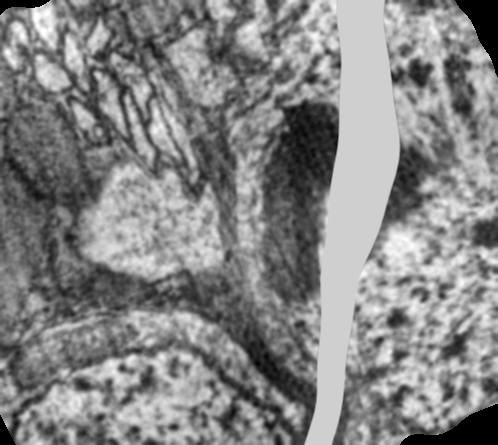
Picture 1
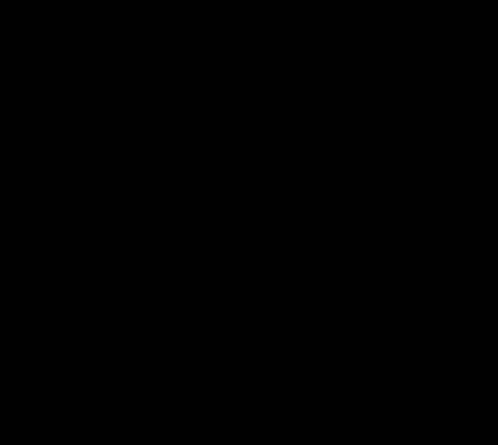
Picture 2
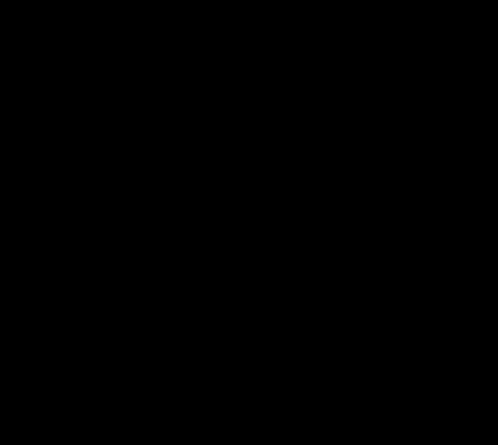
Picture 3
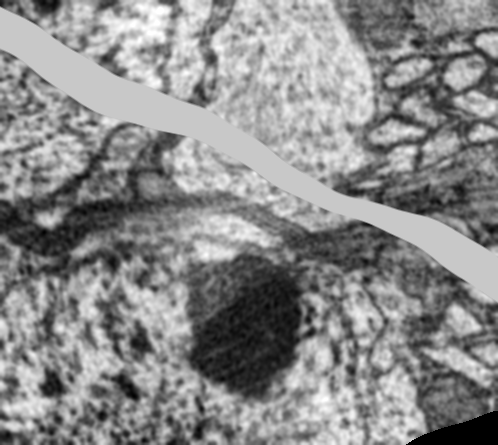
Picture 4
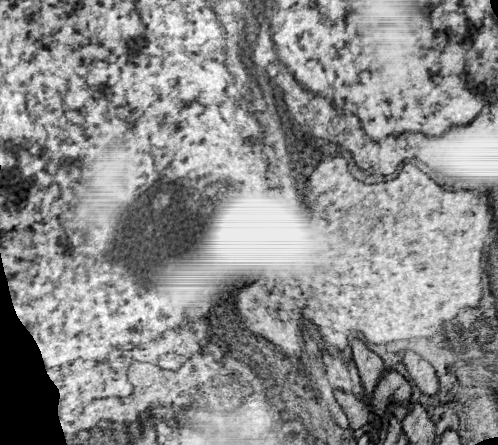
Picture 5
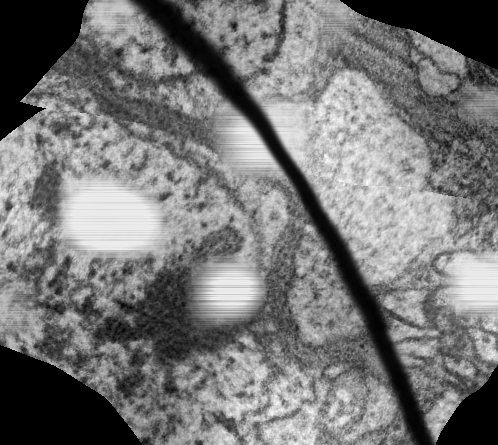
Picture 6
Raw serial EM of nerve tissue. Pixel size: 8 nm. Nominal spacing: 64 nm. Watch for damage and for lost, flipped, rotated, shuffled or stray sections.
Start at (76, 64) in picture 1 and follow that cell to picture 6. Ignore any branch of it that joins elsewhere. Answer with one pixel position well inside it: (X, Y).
(486, 344)

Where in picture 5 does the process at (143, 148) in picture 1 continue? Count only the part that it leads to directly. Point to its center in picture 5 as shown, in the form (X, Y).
(370, 368)

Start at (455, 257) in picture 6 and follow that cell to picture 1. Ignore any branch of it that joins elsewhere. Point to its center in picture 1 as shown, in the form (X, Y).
(94, 129)

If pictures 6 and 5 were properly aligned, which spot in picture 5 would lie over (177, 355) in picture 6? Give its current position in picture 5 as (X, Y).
(114, 261)

